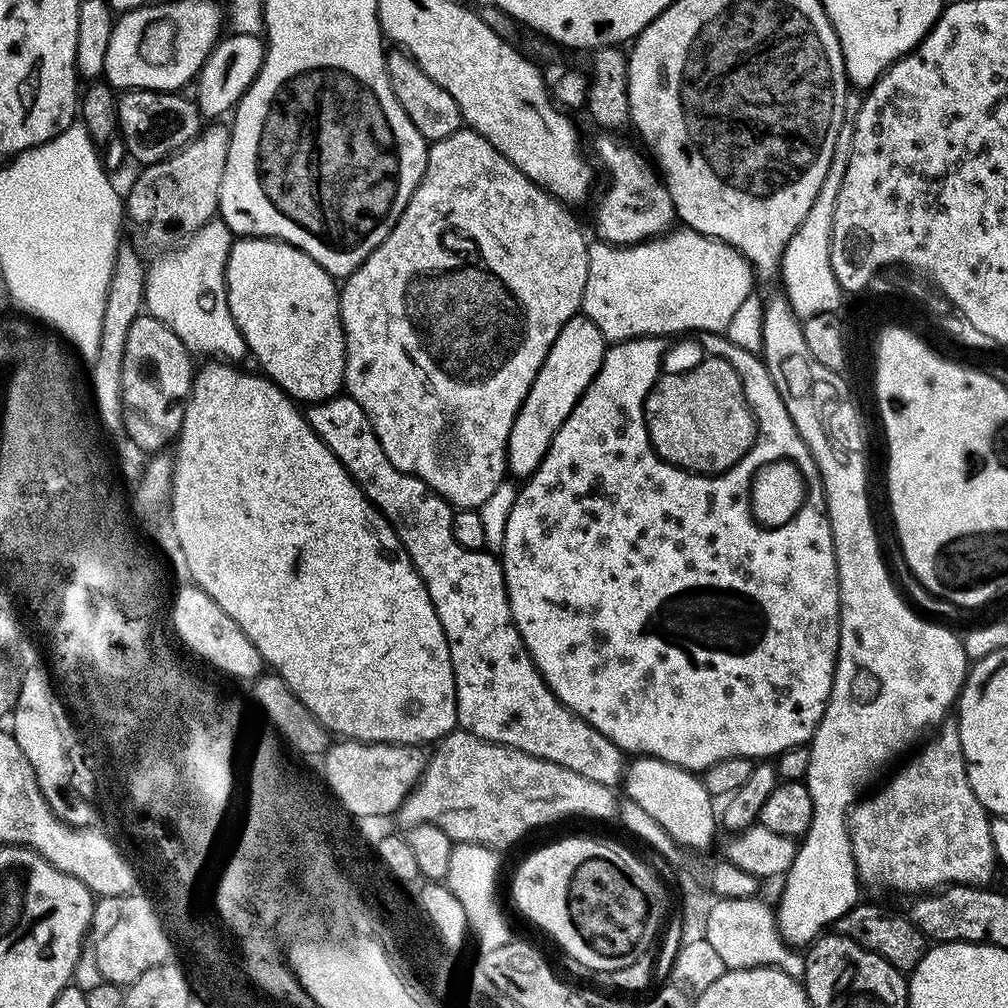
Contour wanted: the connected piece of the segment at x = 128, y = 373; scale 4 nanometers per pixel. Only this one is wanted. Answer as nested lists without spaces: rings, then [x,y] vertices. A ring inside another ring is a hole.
[[[142,314],[126,334],[126,352],[122,358],[123,431],[127,439],[147,454],[156,454],[180,435],[184,405],[192,395],[193,353],[160,320]]]

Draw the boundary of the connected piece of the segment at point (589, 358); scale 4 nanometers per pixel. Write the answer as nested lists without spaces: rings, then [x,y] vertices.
[[[574,315],[566,326],[562,326],[558,338],[554,338],[554,346],[550,346],[550,354],[546,354],[546,362],[542,362],[514,418],[508,439],[508,472],[511,475],[527,478],[537,472],[546,450],[550,450],[554,434],[558,434],[562,422],[570,418],[570,410],[574,410],[590,382],[594,382],[604,361],[605,351],[606,341],[602,330],[598,330],[598,326],[594,326],[587,316]]]

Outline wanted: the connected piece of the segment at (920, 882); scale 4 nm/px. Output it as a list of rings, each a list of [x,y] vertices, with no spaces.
[[[944,722],[935,729],[934,734],[927,737],[926,743],[919,749],[920,753],[913,758],[909,764],[900,768],[897,776],[892,776],[884,784],[884,789],[877,796],[865,795],[849,811],[846,817],[846,835],[852,843],[852,853],[856,859],[856,874],[860,877],[860,883],[865,889],[868,888],[889,888],[892,892],[912,892],[911,894],[928,894],[933,890],[939,890],[953,884],[971,884],[973,886],[988,886],[993,882],[992,875],[998,869],[998,859],[995,850],[994,838],[991,837],[990,813],[988,809],[978,802],[974,790],[970,786],[970,778],[966,774],[966,762],[962,754],[962,742],[960,741],[960,730],[955,723]]]

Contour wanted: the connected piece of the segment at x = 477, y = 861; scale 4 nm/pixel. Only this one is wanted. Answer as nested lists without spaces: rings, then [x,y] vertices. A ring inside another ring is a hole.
[[[456,844],[450,854],[450,866],[446,877],[447,891],[462,902],[466,910],[469,929],[480,939],[484,950],[500,948],[509,943],[508,924],[496,905],[496,875],[500,872],[500,860],[497,849],[487,848],[481,844]]]

